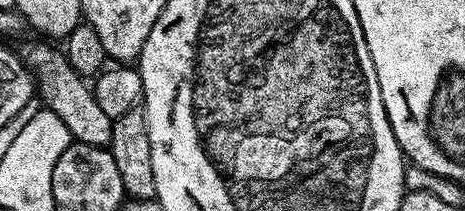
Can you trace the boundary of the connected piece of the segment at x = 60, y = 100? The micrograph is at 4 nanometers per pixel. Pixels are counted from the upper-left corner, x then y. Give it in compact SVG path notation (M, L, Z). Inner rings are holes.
M35 40L39 41L31 41L28 45L18 46L17 52L37 82L38 96L40 98L43 96L42 104L51 109L53 115L57 115L57 119L61 119L61 123L65 123L65 127L69 127L75 141L90 145L110 146L113 118L105 115L105 111L101 111L92 86L80 76L80 73L71 69L62 48L54 49L51 46L54 44L48 43L46 40Z

